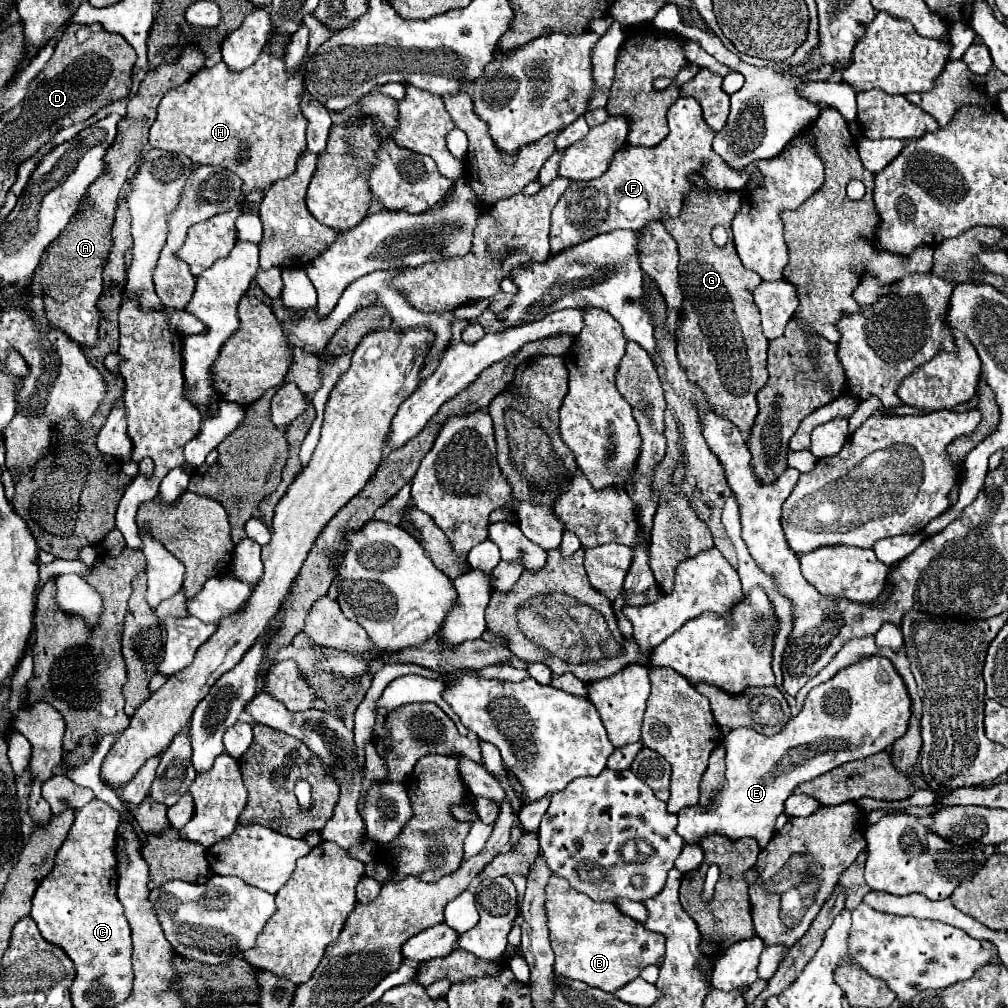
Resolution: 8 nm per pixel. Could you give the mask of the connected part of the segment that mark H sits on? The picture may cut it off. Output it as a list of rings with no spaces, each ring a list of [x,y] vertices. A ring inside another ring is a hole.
[[[263,51],[259,59],[243,71],[233,71],[221,61],[215,67],[201,69],[187,83],[171,89],[161,99],[157,119],[151,125],[149,145],[165,151],[185,153],[195,165],[231,169],[243,181],[243,197],[249,197],[253,191],[265,191],[275,181],[293,175],[299,157],[307,151],[305,133],[309,121],[301,113],[303,93],[307,93],[305,71],[299,67],[295,73],[289,73],[285,59],[271,55],[269,51]]]

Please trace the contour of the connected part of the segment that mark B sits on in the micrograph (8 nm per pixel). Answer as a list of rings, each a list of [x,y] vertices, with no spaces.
[[[553,875],[545,887],[547,895],[547,925],[549,925],[549,941],[555,953],[555,973],[563,975],[567,979],[577,979],[583,981],[591,987],[599,987],[607,993],[613,993],[615,989],[623,987],[625,983],[633,981],[641,969],[647,965],[657,965],[659,959],[665,955],[665,935],[653,933],[645,929],[643,923],[633,921],[631,917],[623,915],[615,903],[597,903],[591,897],[571,889],[563,877]]]

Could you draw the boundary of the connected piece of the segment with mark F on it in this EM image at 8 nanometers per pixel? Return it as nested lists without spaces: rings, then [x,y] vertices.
[[[679,97],[669,113],[669,135],[665,141],[661,141],[657,147],[643,149],[643,147],[627,147],[621,149],[615,155],[615,161],[611,161],[607,173],[603,173],[599,179],[591,181],[573,181],[567,193],[559,199],[559,203],[553,209],[551,215],[551,253],[561,253],[573,245],[579,245],[595,235],[615,231],[615,229],[631,229],[631,231],[641,231],[647,227],[649,221],[661,221],[663,217],[679,217],[685,197],[695,189],[691,175],[697,173],[705,179],[705,189],[715,189],[715,191],[741,191],[747,185],[747,175],[743,169],[733,169],[729,163],[725,163],[711,147],[715,139],[715,131],[705,123],[703,119],[703,109],[693,97]]]

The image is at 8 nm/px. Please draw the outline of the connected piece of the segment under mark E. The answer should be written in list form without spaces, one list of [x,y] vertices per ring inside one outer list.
[[[881,655],[859,659],[857,663],[837,671],[835,677],[831,677],[829,681],[811,689],[799,715],[791,717],[791,721],[779,733],[767,737],[749,727],[733,729],[725,739],[725,747],[727,747],[725,787],[711,799],[707,807],[695,805],[695,807],[681,809],[677,813],[679,817],[677,833],[685,839],[685,843],[699,843],[701,837],[709,833],[723,833],[731,839],[755,837],[759,841],[760,848],[764,849],[771,839],[771,831],[777,815],[783,813],[783,801],[793,793],[793,789],[799,783],[811,781],[847,761],[863,759],[879,751],[885,751],[887,747],[893,745],[895,739],[903,737],[903,733],[907,731],[909,715],[911,715],[911,699],[893,663]]]

